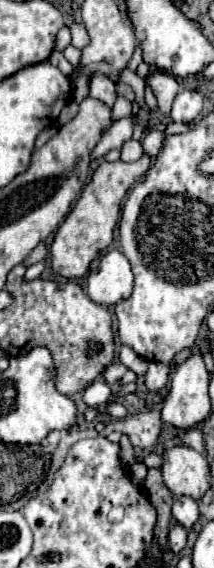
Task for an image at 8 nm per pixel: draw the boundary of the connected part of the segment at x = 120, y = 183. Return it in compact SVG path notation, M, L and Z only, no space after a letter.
M142 155L138 161L124 163L124 161L114 161L114 163L100 163L98 169L92 175L92 181L84 187L80 199L76 201L74 209L68 213L60 229L56 231L54 243L50 247L50 261L52 269L62 275L62 277L82 277L92 259L104 251L112 239L114 239L114 227L118 223L118 213L120 213L120 203L126 197L128 189L132 183L136 183L150 167L150 157Z

